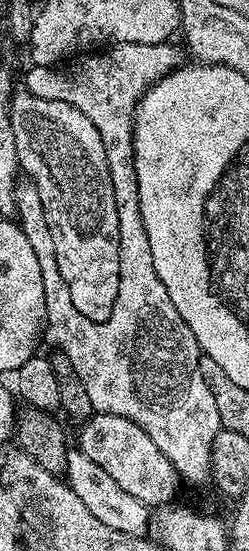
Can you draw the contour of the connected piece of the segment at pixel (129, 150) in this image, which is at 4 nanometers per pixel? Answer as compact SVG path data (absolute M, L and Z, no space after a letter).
M173 42L163 44L115 44L106 47L104 50L98 51L96 54L85 54L80 58L74 59L72 62L62 63L60 66L48 68L47 66L30 67L30 72L25 76L24 91L35 94L39 98L47 98L55 102L67 102L71 106L75 106L75 110L79 110L83 114L87 114L87 118L91 118L91 122L95 122L95 130L99 130L99 138L103 138L103 146L107 150L107 170L111 174L111 190L115 194L115 202L117 203L117 213L119 214L119 262L125 264L125 280L129 278L131 282L127 284L127 288L131 290L127 302L131 300L131 312L125 312L125 308L121 308L119 302L119 310L113 310L117 316L117 322L112 324L110 320L102 324L96 324L91 330L85 328L75 328L71 322L77 318L83 318L83 314L79 314L79 310L75 310L75 306L71 302L71 294L68 290L63 290L63 294L59 294L57 298L49 296L45 299L47 302L47 328L57 339L56 347L65 353L65 356L71 362L71 366L75 370L75 374L79 374L79 378L83 378L83 386L87 386L87 395L91 397L91 406L94 413L109 412L112 416L122 416L131 422L135 422L135 426L139 426L147 434L147 438L151 438L151 442L155 442L155 446L159 446L159 450L167 458L167 462L171 462L171 466L175 466L175 470L186 481L189 480L193 484L201 484L204 480L208 481L211 476L213 466L213 440L217 437L217 433L222 431L221 419L219 418L219 409L215 406L215 397L212 396L211 390L207 386L207 382L203 378L203 374L199 374L199 362L203 355L199 342L195 338L195 334L191 334L191 326L187 326L187 322L183 322L183 318L179 314L179 310L175 310L175 302L171 302L171 298L167 294L167 290L163 286L163 282L159 278L159 274L153 265L151 258L151 246L147 242L147 234L143 226L143 218L141 217L141 207L139 206L139 198L137 197L137 175L135 174L135 166L133 165L133 113L137 110L137 103L144 96L148 88L152 88L158 80L162 80L164 76L169 76L172 72L176 72L182 67L181 52L173 45Z

